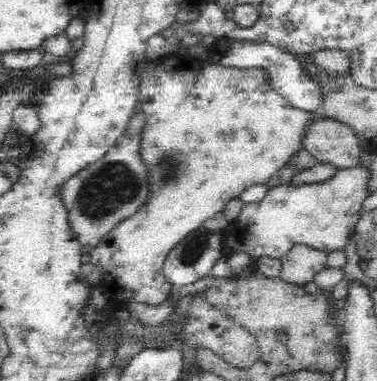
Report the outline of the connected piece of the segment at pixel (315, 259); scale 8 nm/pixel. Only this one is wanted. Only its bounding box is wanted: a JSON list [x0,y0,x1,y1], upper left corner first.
[280,244,327,289]

